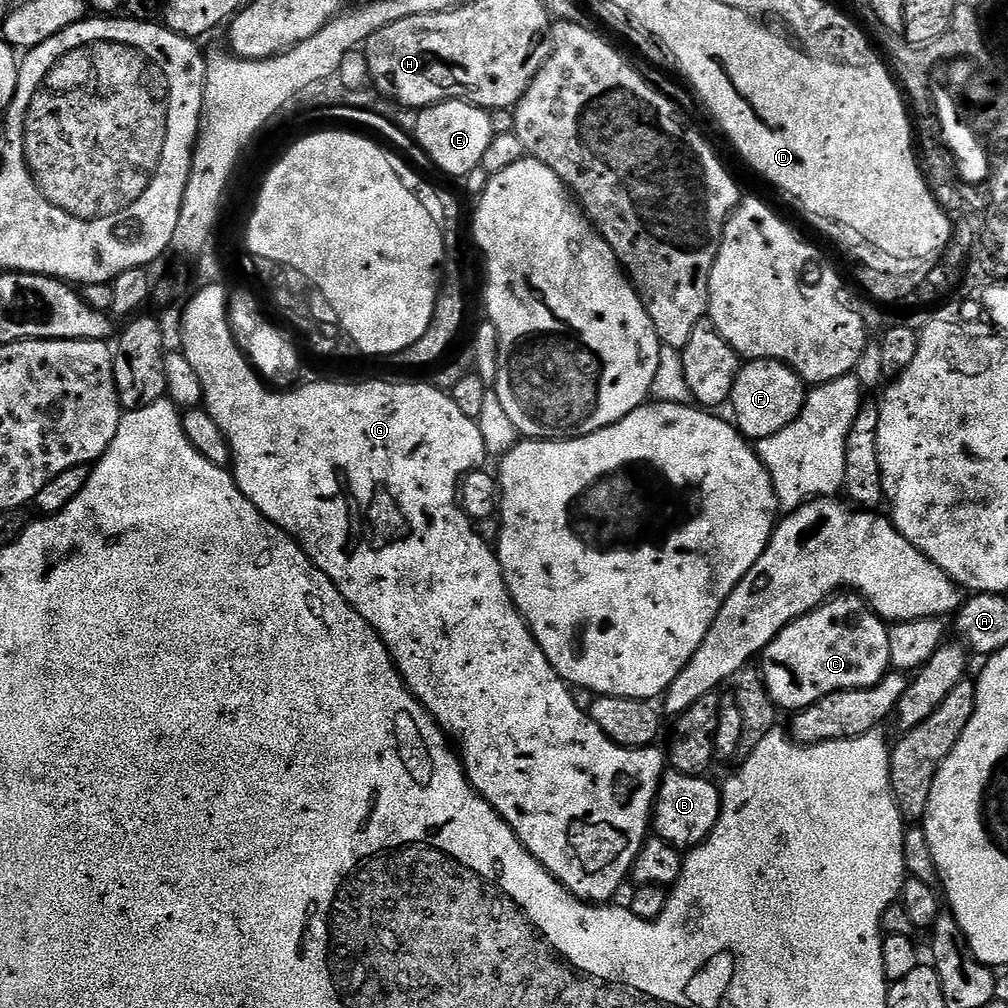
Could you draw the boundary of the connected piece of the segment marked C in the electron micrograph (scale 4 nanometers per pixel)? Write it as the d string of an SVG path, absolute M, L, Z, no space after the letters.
M840 594L786 625L764 647L763 680L777 709L788 714L814 706L826 694L875 688L892 668L889 625L855 594Z

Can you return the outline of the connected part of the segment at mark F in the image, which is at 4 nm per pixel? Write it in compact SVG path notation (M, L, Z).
M749 360L741 367L734 382L730 409L736 415L734 423L741 436L755 442L770 438L770 434L778 434L778 430L786 430L804 409L805 399L804 381L787 364L779 364L776 360Z

